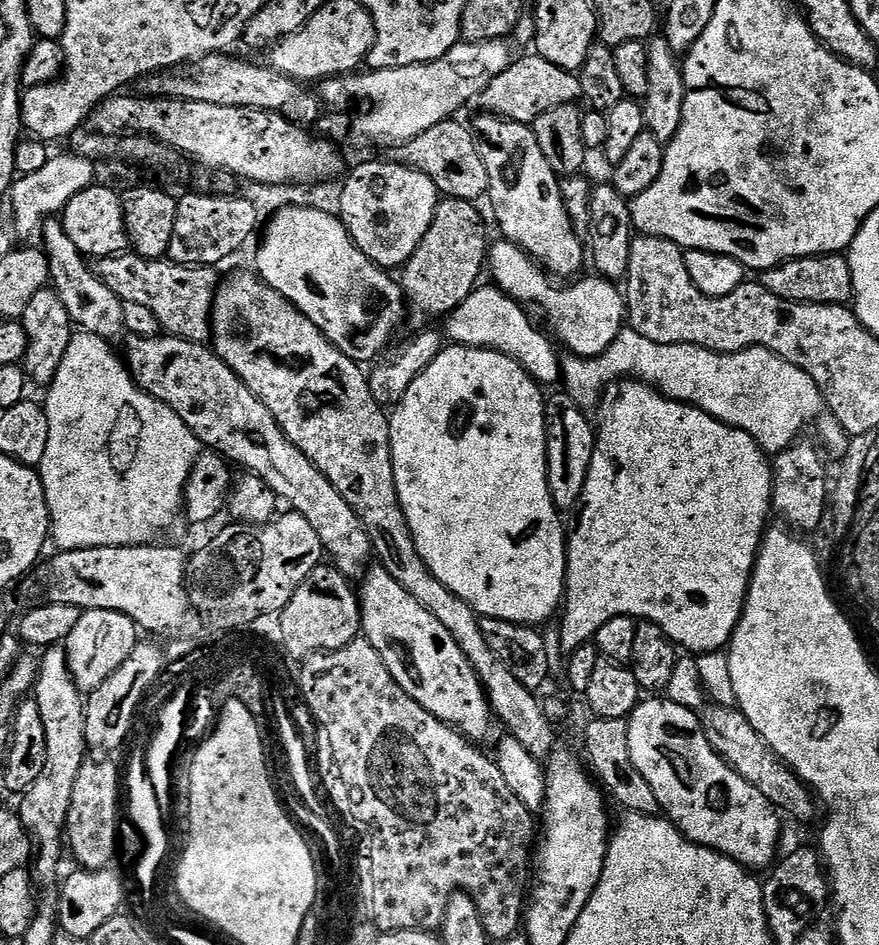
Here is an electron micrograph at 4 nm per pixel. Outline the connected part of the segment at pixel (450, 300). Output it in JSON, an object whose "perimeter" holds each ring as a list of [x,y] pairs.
{"perimeter":[[[441,199],[426,238],[402,269],[404,298],[411,315],[447,317],[481,283],[480,271],[485,271],[490,256],[490,239],[476,207],[470,200]]]}

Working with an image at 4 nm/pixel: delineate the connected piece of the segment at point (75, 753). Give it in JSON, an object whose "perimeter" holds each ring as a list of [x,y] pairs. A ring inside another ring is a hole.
{"perimeter":[[[63,646],[43,649],[39,661],[40,674],[36,680],[34,699],[42,713],[42,726],[46,726],[46,767],[34,786],[30,786],[19,797],[18,815],[32,842],[34,861],[36,860],[35,883],[41,889],[55,889],[58,884],[56,871],[60,868],[60,859],[64,852],[66,856],[66,829],[70,802],[74,798],[74,782],[78,782],[78,770],[82,770],[82,766],[89,759],[90,749],[86,742],[86,700],[74,682],[66,650]]]}

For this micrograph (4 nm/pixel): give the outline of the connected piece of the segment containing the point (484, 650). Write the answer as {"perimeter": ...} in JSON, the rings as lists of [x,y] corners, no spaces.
{"perimeter":[[[255,271],[236,272],[221,283],[212,299],[211,347],[242,378],[280,424],[280,429],[326,474],[369,528],[375,543],[384,551],[382,567],[458,642],[462,654],[474,666],[492,705],[495,719],[505,724],[509,735],[518,738],[530,754],[551,757],[557,729],[546,720],[541,701],[531,688],[514,678],[512,667],[490,648],[482,634],[481,617],[458,594],[446,590],[426,566],[416,549],[404,517],[394,482],[389,413],[374,398],[365,369],[346,358],[282,294],[264,283]]]}

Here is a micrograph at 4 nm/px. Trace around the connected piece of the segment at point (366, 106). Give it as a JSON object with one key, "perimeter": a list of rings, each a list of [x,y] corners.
{"perimeter":[[[487,40],[477,44],[461,42],[437,60],[414,66],[364,70],[359,74],[333,79],[330,87],[336,92],[353,92],[360,96],[360,113],[352,120],[352,128],[358,135],[373,136],[384,144],[399,146],[407,140],[418,138],[418,134],[426,134],[430,126],[438,126],[443,120],[453,119],[459,108],[464,108],[471,100],[473,103],[479,98],[482,90],[486,90],[486,86],[490,86],[490,82],[494,82],[494,78],[498,78],[498,74],[502,74],[502,70],[506,70],[512,63],[514,53],[506,45],[504,40]]]}

